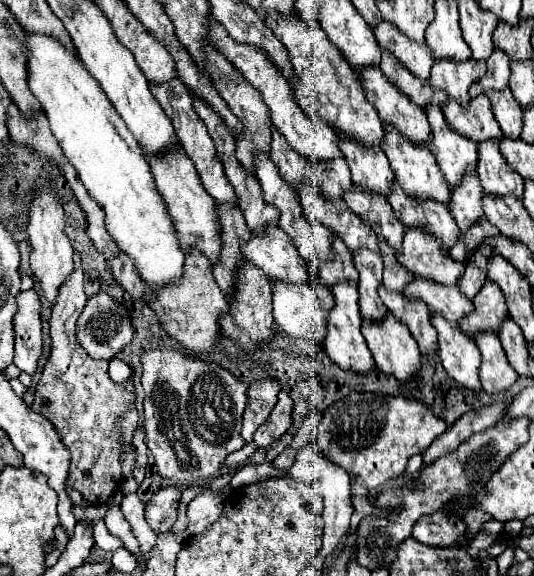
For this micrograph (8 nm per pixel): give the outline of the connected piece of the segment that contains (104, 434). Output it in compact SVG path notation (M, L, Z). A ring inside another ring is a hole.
M74 251L74 273L70 281L58 293L58 301L52 307L50 337L52 353L42 371L40 383L34 391L32 409L44 415L60 433L62 443L70 451L70 469L66 485L76 489L88 503L106 505L108 499L120 489L122 463L120 443L130 443L134 429L138 427L138 413L134 407L134 385L132 379L124 385L116 385L108 375L106 361L90 359L88 353L78 345L76 319L86 305L84 293L84 271L78 251Z

